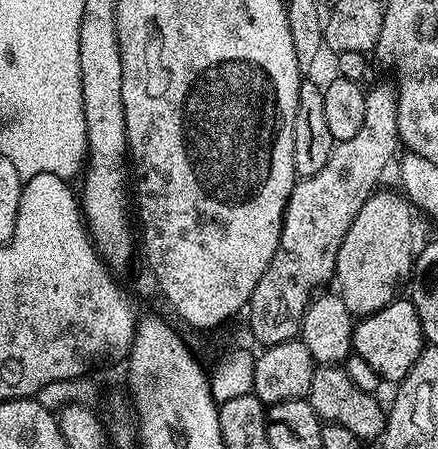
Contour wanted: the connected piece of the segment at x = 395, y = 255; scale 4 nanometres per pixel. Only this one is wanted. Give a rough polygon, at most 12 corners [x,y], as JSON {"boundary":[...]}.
{"boundary":[[375,191],[340,243],[355,318],[392,303],[414,267],[412,205]]}

